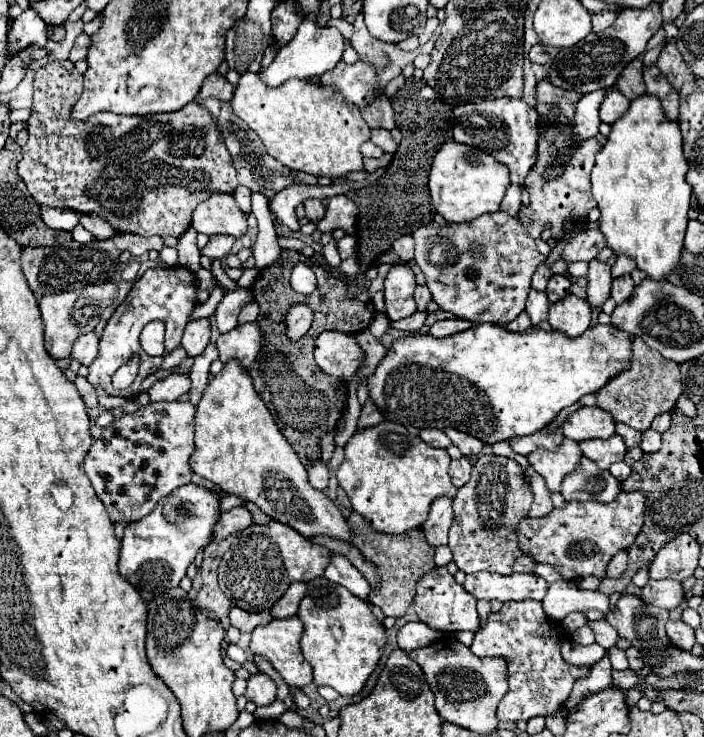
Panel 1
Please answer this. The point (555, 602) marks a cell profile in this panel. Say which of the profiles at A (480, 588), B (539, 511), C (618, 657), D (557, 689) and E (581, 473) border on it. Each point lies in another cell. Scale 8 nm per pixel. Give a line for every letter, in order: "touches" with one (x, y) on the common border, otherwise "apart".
A: touches (546, 593)
B: apart
C: apart
D: touches (548, 615)
E: apart

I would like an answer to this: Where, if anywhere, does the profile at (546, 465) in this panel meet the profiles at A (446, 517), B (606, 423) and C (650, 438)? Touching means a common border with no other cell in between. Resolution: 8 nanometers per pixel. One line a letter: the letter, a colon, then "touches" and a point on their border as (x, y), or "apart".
A: apart
B: touches (572, 439)
C: apart

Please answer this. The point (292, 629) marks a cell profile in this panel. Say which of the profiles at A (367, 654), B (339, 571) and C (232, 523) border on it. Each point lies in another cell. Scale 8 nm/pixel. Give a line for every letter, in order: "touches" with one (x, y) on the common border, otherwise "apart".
A: touches (300, 648)
B: apart
C: apart

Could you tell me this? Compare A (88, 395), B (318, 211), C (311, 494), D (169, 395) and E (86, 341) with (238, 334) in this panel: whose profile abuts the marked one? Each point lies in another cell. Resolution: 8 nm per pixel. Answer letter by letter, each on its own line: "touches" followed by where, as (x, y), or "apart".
A: apart
B: apart
C: touches (237, 360)
D: apart
E: apart

